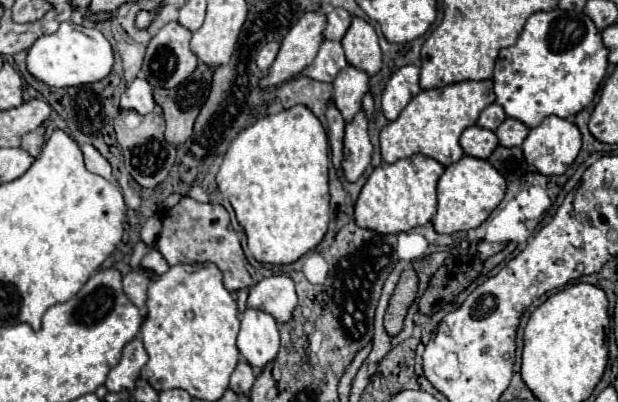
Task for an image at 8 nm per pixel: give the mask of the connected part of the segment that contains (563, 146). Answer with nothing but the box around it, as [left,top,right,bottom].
[522,115,582,175]

